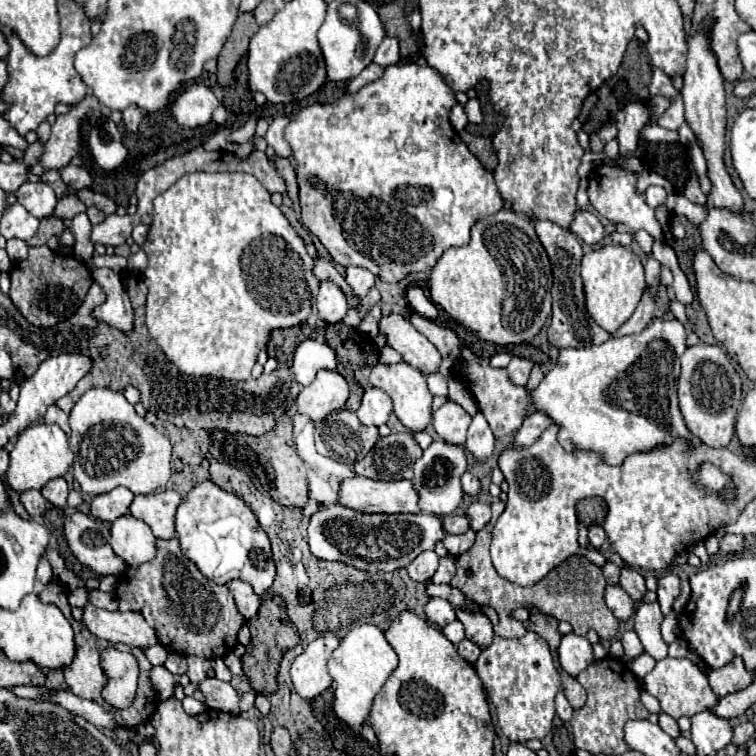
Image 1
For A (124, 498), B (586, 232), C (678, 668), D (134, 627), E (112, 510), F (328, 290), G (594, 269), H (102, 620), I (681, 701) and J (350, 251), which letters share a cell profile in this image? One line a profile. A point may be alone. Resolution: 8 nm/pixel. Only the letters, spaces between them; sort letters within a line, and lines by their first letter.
A E
B
C I
D H
F
G
J

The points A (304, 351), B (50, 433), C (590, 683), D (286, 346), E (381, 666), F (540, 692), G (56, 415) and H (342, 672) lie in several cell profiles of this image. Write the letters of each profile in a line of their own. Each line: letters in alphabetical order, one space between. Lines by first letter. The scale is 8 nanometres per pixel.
A
B
C
D
E H
F
G

